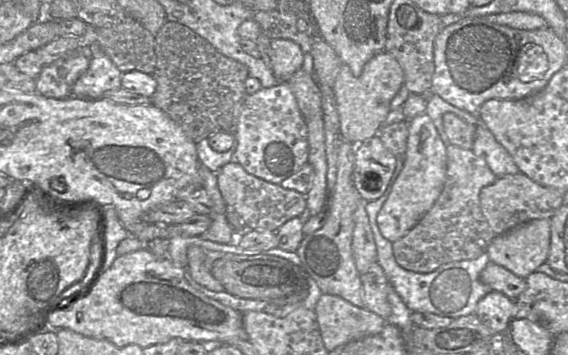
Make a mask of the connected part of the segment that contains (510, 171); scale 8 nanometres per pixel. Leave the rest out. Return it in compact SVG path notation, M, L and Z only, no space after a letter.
M455 107L455 115L476 128L472 152L484 159L496 177L518 174L520 171L507 150L500 145L477 114Z

